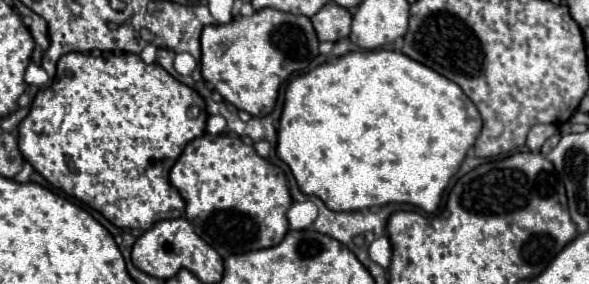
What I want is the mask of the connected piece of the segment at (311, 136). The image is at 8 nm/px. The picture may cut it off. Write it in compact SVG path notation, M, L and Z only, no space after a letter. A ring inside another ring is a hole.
M388 49L354 51L348 55L342 55L336 63L318 65L310 73L304 73L288 83L284 111L280 117L276 153L294 173L300 191L306 195L320 197L326 203L326 207L330 207L332 211L362 211L362 209L370 209L386 203L410 203L424 209L426 213L434 213L442 201L444 189L448 187L452 175L460 169L460 163L464 161L468 149L474 145L478 131L482 131L482 117L478 115L478 109L474 107L474 103L464 95L464 91L454 81L446 79L444 75L438 75L430 67L410 59L400 51L388 51Z

